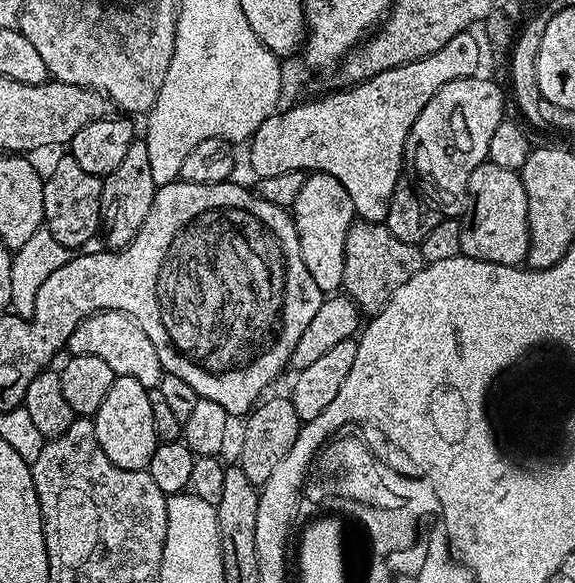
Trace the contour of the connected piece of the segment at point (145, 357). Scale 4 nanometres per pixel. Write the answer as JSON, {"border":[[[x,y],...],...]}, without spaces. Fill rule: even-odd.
{"border":[[[103,310],[91,318],[85,318],[72,332],[68,350],[71,355],[100,356],[100,360],[107,362],[115,376],[132,376],[148,388],[158,387],[164,373],[160,356],[156,356],[156,348],[152,348],[152,340],[148,340],[134,319],[121,314],[119,310]]]}

